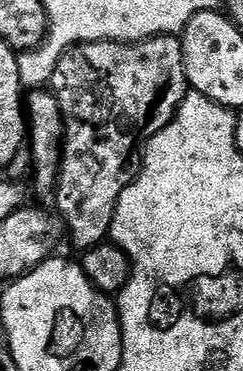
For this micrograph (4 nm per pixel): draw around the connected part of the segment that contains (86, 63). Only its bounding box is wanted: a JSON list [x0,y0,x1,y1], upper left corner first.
[52,35,190,252]

